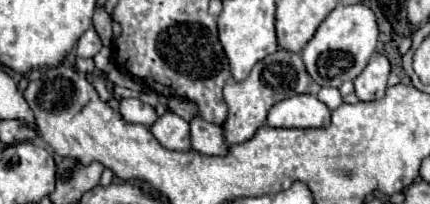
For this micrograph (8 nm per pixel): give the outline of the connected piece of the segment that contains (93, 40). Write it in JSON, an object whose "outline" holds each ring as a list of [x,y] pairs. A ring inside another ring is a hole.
{"outline":[[[90,29],[90,31],[86,31],[86,33],[80,37],[80,41],[78,41],[78,45],[76,45],[76,57],[90,59],[90,57],[94,57],[100,49],[102,49],[100,37],[98,37],[96,31]]]}

